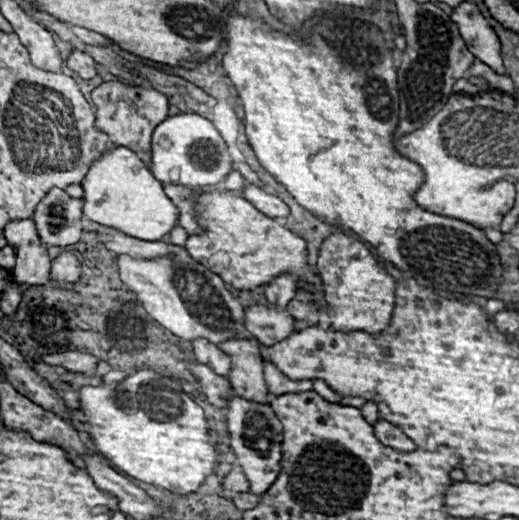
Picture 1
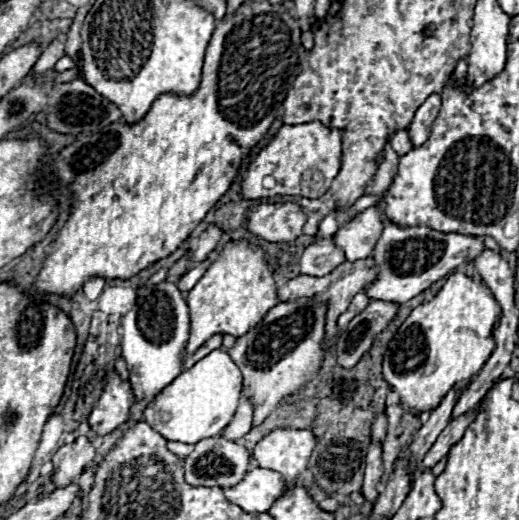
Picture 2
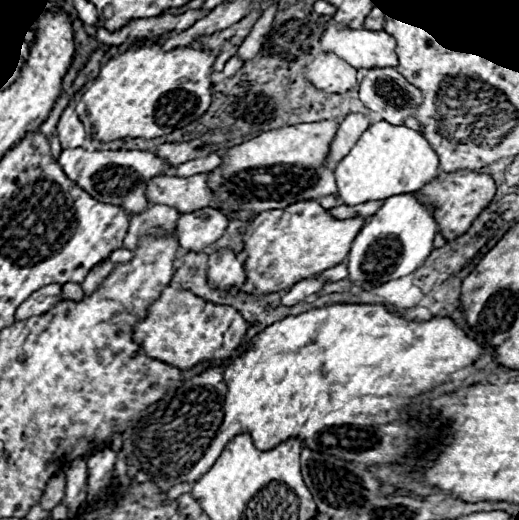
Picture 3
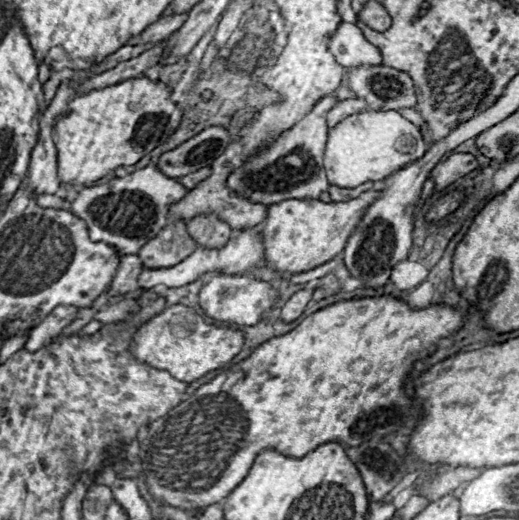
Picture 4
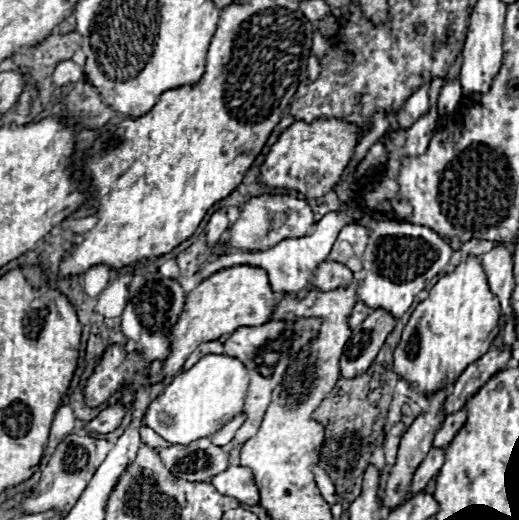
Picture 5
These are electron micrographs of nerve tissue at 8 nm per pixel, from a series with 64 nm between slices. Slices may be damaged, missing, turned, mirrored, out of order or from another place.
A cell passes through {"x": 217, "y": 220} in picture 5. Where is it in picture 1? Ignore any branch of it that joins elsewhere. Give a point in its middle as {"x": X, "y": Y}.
{"x": 272, "y": 206}

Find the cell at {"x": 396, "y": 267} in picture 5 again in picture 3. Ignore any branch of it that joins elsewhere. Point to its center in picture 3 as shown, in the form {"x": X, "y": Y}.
{"x": 120, "y": 176}

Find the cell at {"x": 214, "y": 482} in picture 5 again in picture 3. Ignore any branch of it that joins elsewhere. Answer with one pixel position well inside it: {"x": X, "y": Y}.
{"x": 362, "y": 48}

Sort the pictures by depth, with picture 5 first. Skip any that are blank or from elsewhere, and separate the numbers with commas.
5, 4, 2, 3, 1

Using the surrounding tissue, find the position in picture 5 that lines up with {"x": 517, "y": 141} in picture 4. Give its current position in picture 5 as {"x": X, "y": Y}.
{"x": 68, "y": 461}

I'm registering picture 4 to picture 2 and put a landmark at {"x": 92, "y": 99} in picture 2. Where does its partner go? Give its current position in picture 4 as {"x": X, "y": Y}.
{"x": 366, "y": 472}

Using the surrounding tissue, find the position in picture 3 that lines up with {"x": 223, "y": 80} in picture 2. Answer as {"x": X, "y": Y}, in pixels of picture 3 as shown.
{"x": 209, "y": 436}

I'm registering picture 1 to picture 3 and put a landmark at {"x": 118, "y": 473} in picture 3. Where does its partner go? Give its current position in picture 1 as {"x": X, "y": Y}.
{"x": 511, "y": 301}

